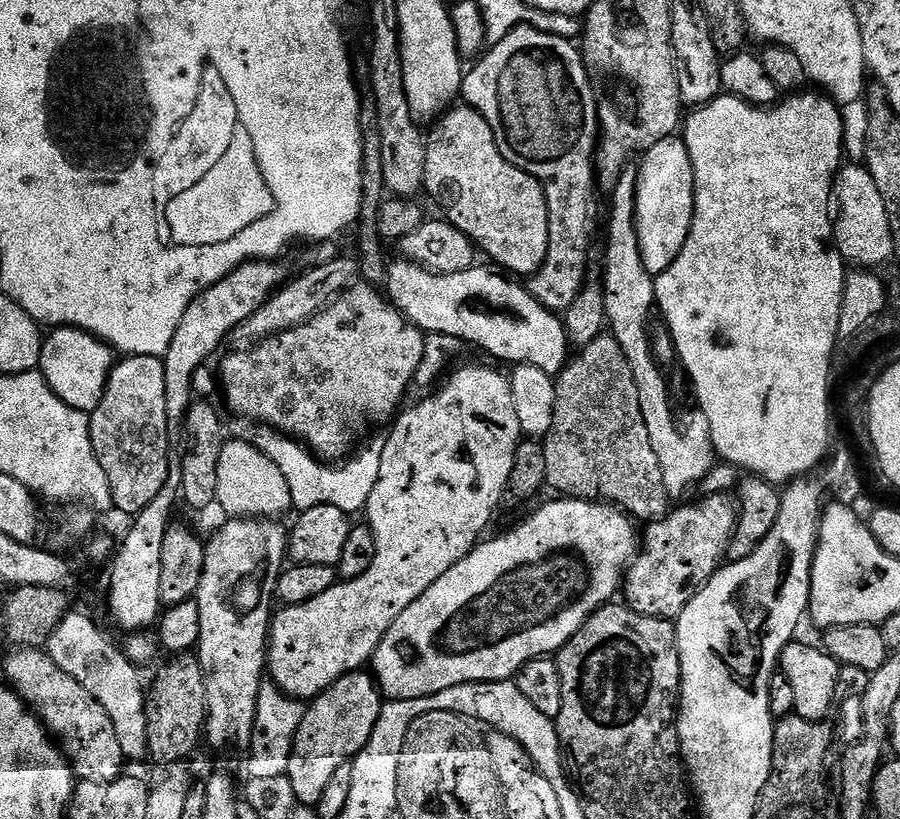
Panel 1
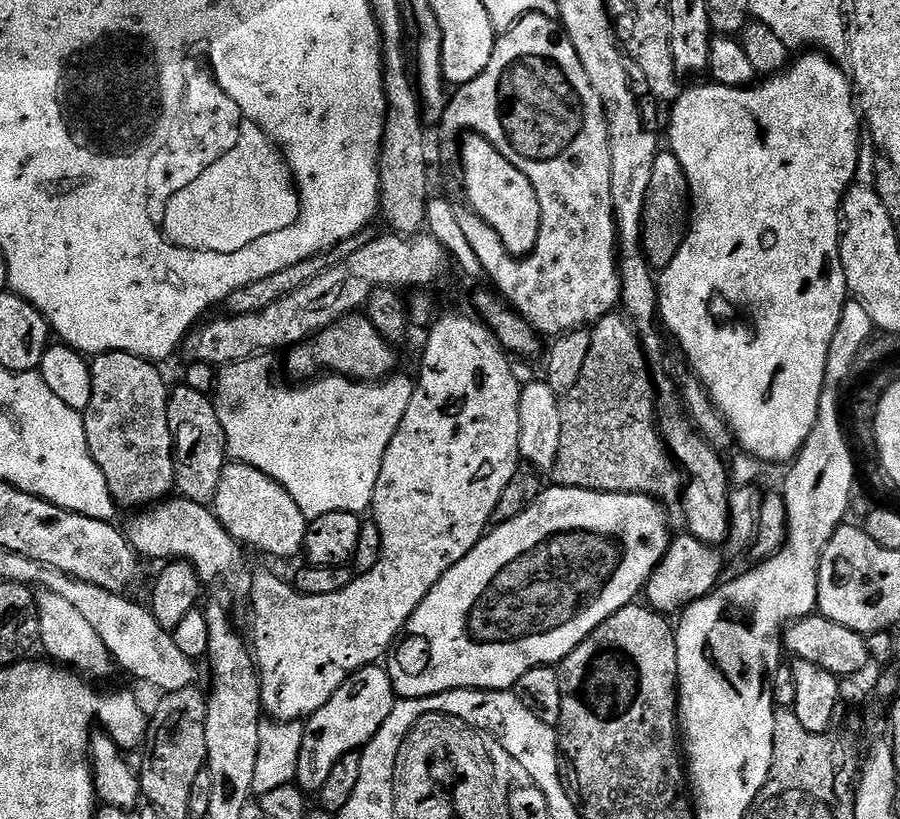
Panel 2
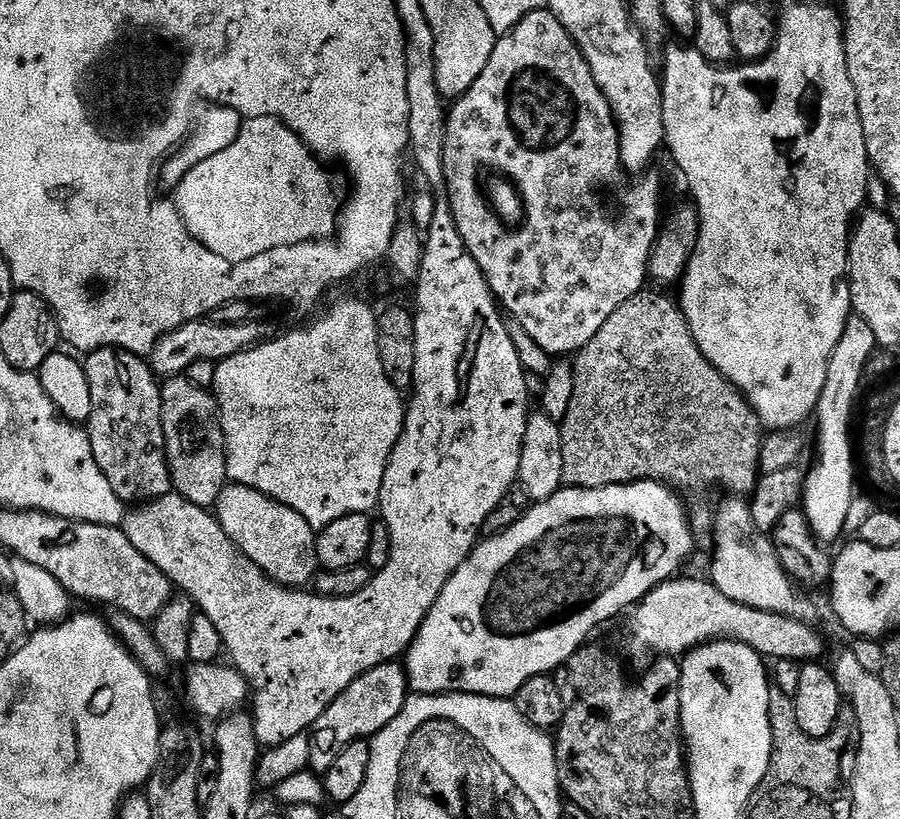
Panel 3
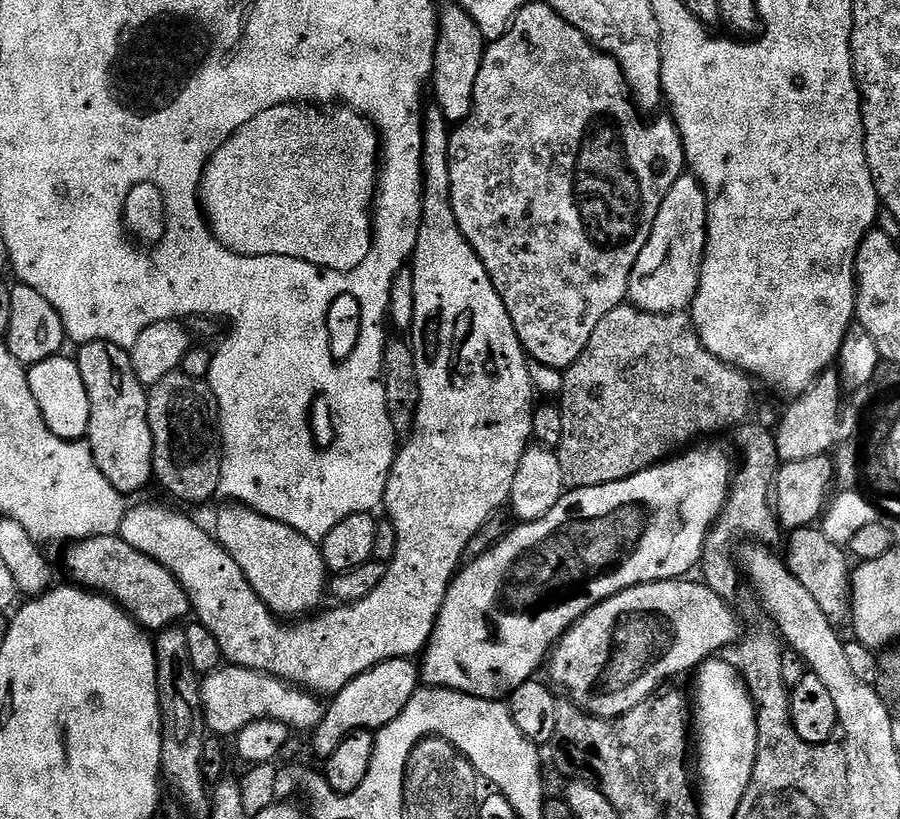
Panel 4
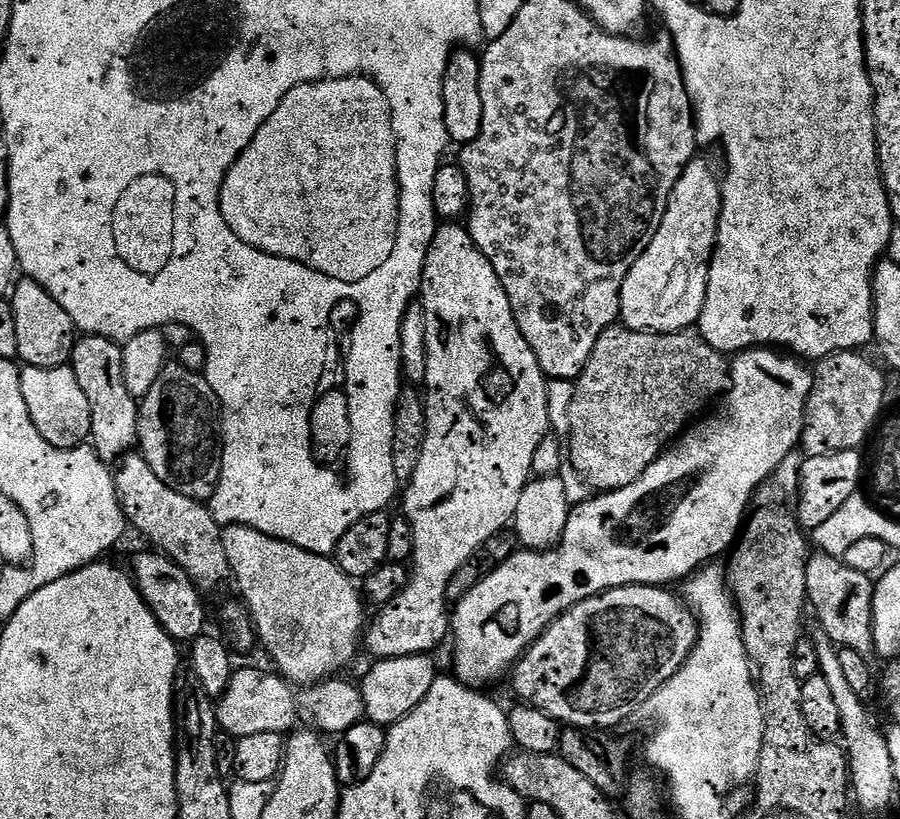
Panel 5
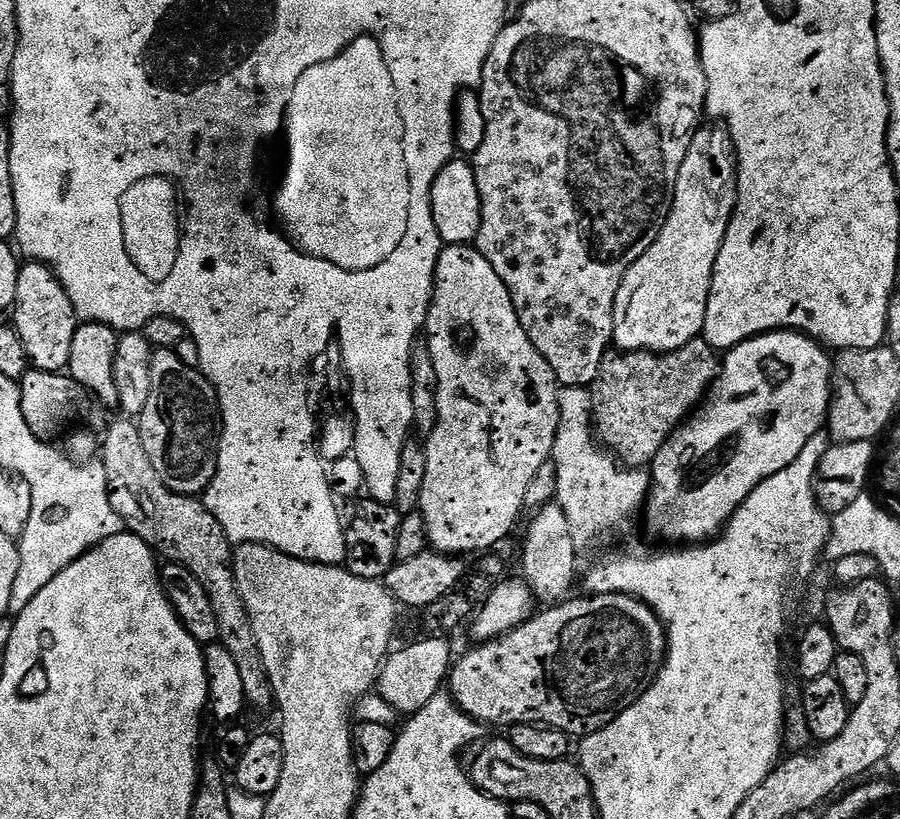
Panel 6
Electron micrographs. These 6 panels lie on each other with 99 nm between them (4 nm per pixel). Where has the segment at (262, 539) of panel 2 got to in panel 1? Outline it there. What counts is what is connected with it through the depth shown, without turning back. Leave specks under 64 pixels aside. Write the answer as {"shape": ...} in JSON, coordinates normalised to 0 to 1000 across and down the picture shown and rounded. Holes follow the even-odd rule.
{"shape":[[[254,536],[247,545],[247,554],[242,559],[242,598],[240,600],[240,615],[250,625],[253,632],[311,632],[314,625],[326,624],[322,608],[322,593],[318,593],[318,582],[313,574],[287,549],[283,541],[271,537]]]}

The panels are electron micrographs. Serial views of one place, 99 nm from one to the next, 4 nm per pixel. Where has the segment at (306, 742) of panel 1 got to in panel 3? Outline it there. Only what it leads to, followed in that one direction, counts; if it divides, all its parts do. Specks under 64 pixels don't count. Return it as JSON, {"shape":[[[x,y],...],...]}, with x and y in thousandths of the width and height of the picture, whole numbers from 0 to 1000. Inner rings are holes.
{"shape":[[[440,808],[426,811],[393,828],[393,833],[389,833],[389,838],[384,838],[384,842],[380,842],[380,847],[376,847],[376,852],[371,852],[367,862],[362,862],[358,877],[353,877],[353,882],[347,884],[342,899],[343,939],[352,945],[364,943],[367,935],[371,935],[371,926],[376,926],[376,921],[380,921],[380,916],[384,916],[389,906],[409,904],[418,899],[420,891],[424,891],[424,886],[438,882],[454,849],[453,822]]]}

